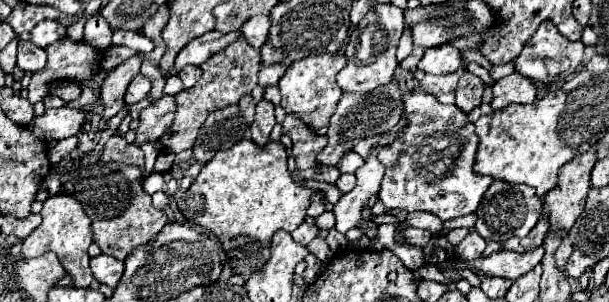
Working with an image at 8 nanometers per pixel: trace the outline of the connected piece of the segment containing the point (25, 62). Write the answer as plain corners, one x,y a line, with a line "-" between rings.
19,42
19,52
17,52
17,66
23,68
25,72
39,72
47,66
47,52
33,42

